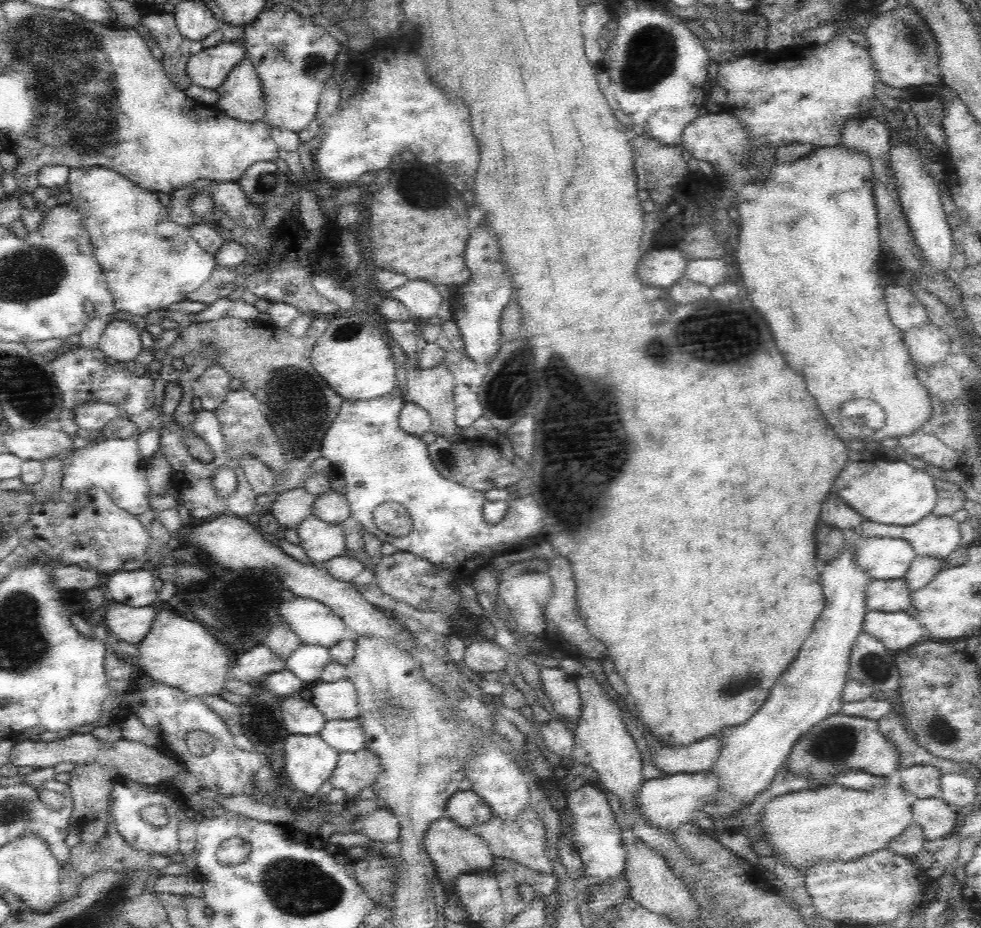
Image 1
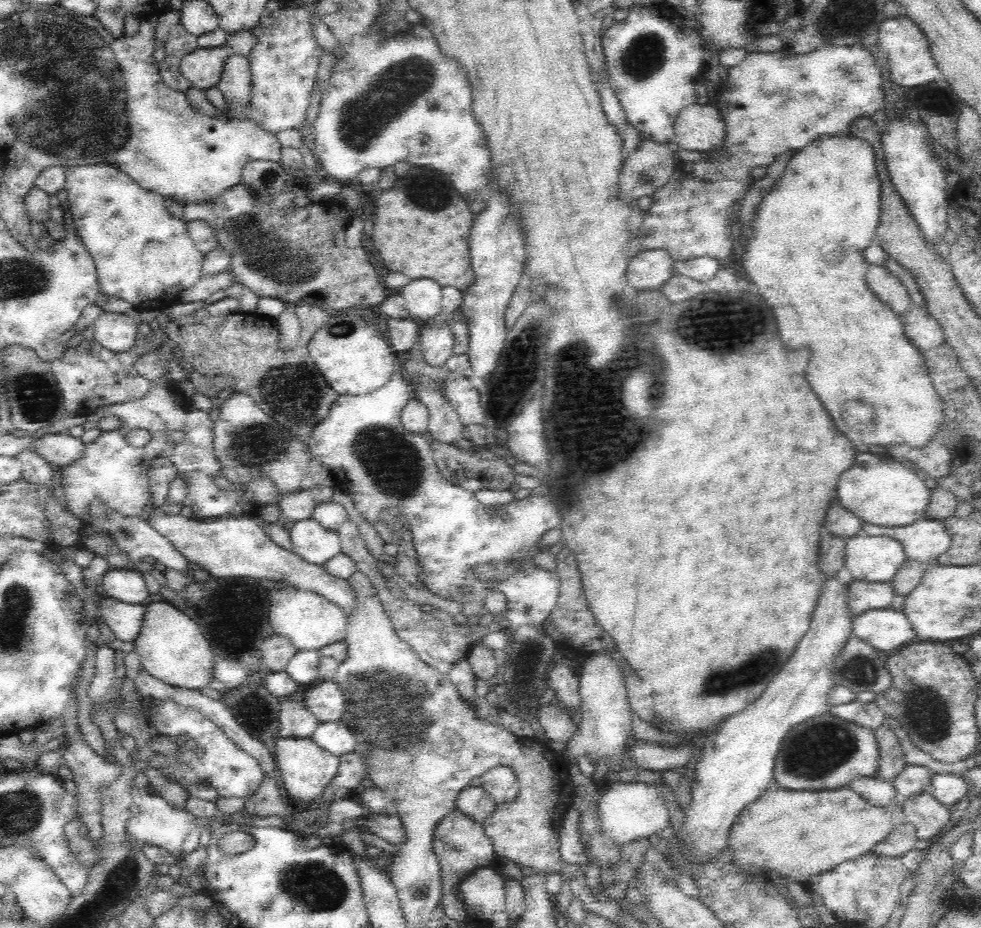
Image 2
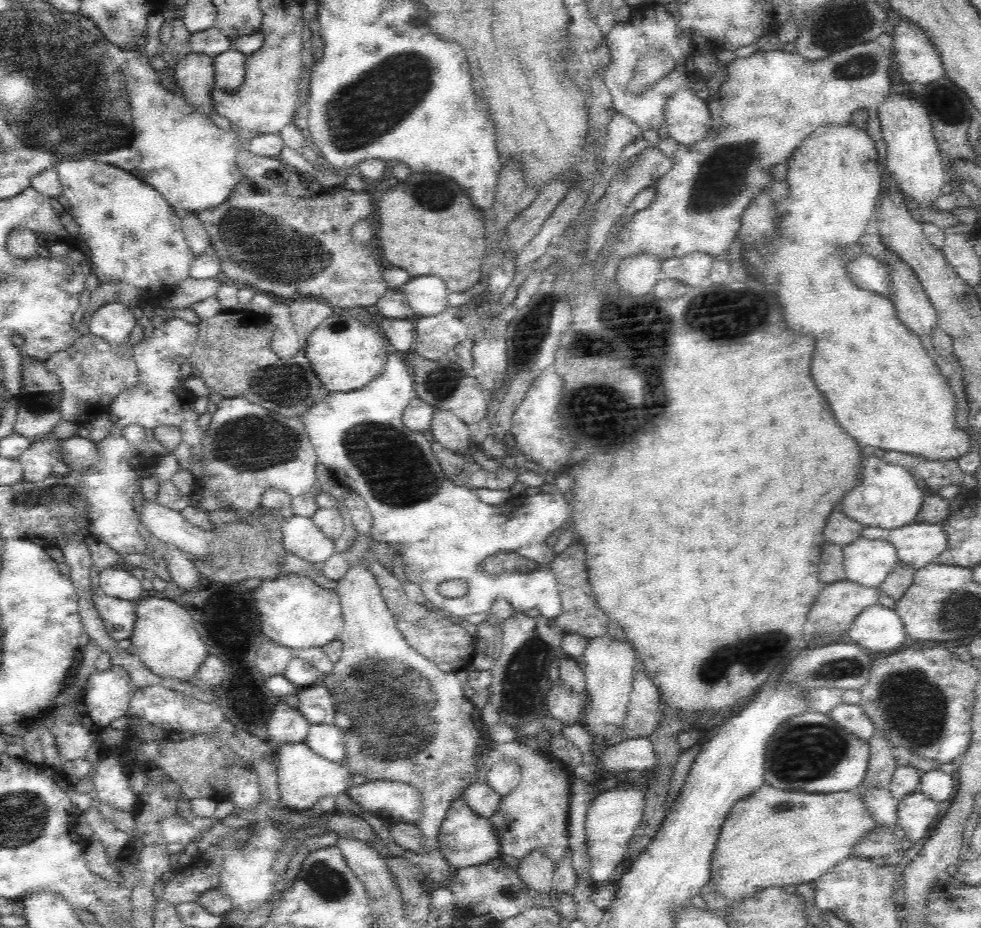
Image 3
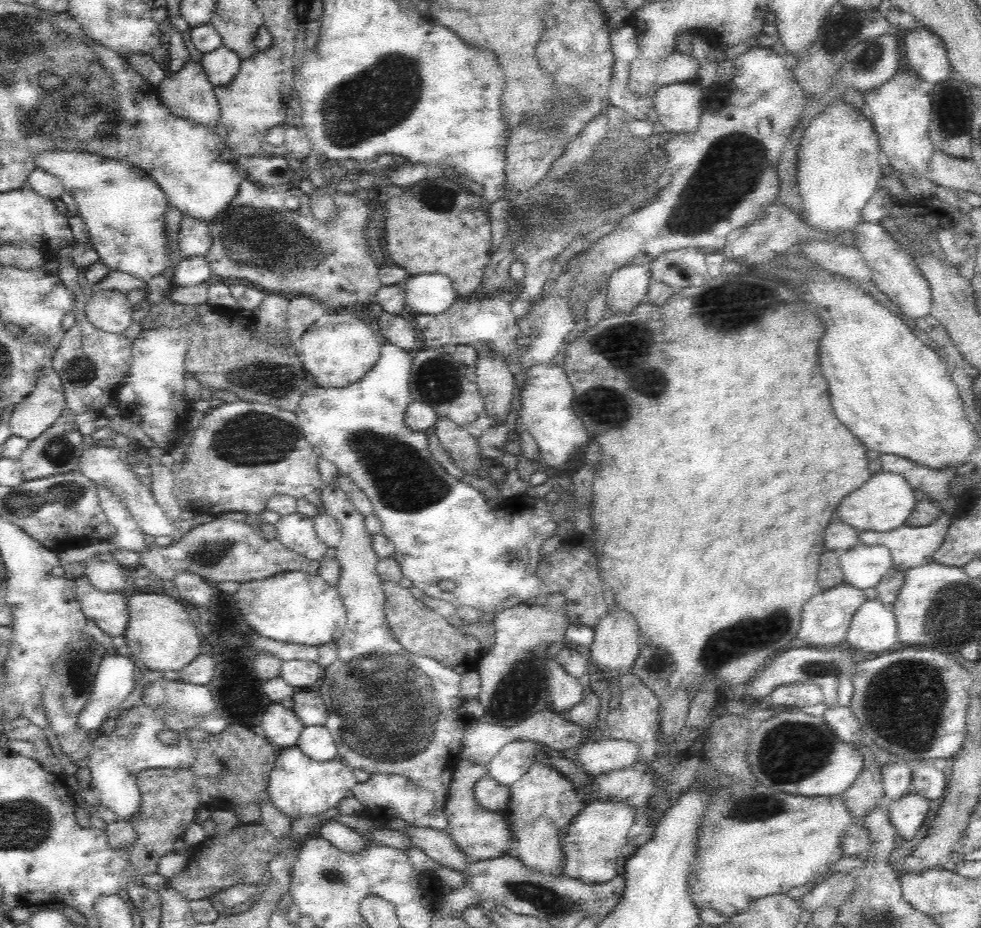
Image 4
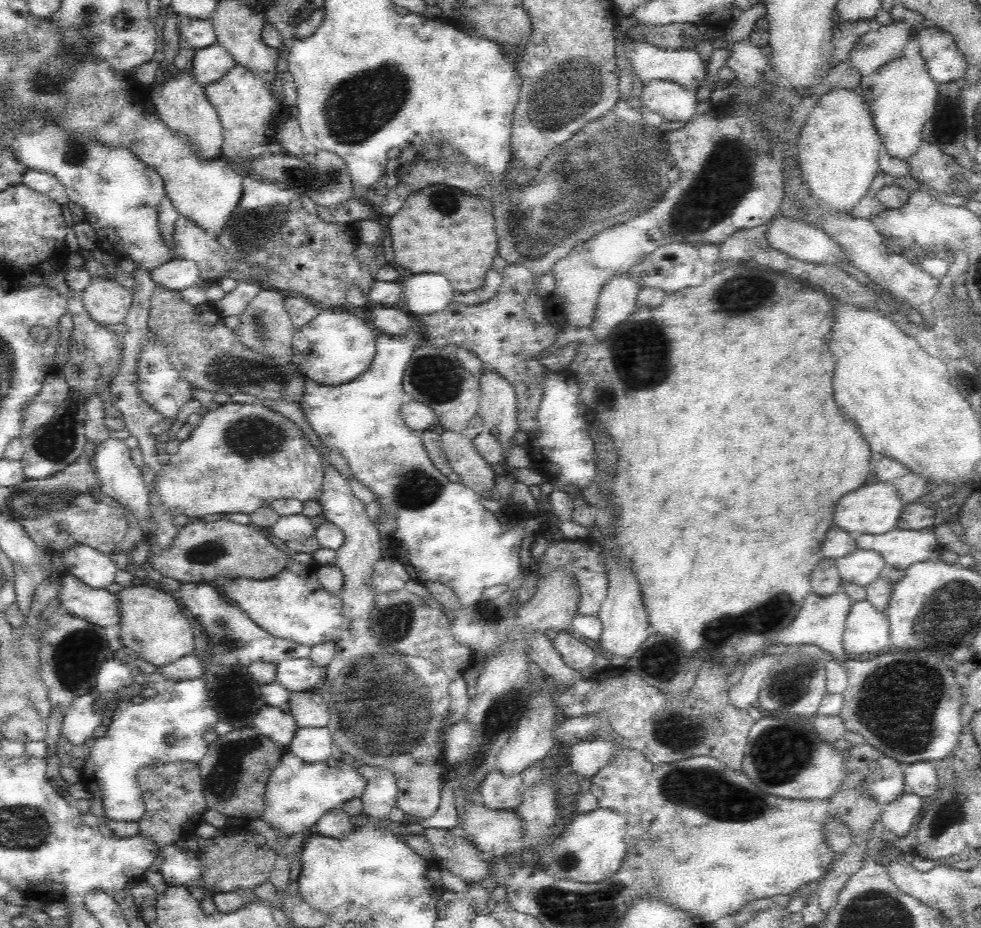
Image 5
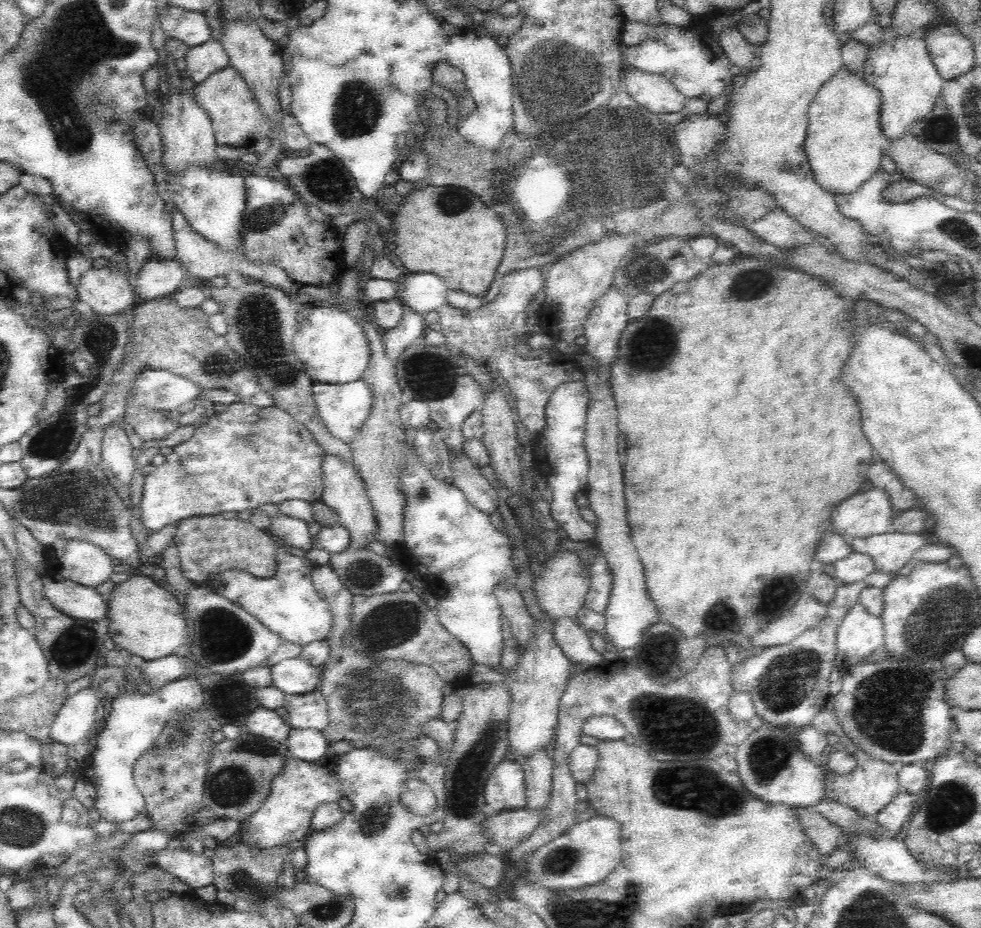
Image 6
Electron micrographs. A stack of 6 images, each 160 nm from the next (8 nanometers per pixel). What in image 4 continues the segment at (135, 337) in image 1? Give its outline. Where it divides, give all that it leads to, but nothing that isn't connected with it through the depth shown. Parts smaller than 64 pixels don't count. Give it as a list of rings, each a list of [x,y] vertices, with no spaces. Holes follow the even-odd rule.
[[[98,290],[91,293],[92,296],[85,302],[84,307],[88,321],[96,329],[106,333],[123,333],[133,323],[133,305],[128,300],[128,297],[126,297],[127,294],[123,294],[118,290]]]

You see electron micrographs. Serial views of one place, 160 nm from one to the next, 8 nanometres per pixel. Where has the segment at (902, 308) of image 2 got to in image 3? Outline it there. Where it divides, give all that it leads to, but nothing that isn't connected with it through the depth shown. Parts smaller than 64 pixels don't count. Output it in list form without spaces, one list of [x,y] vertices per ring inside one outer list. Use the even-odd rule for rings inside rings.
[[[866,253],[859,254],[846,264],[848,276],[863,291],[874,291],[890,296],[890,275],[888,265]]]

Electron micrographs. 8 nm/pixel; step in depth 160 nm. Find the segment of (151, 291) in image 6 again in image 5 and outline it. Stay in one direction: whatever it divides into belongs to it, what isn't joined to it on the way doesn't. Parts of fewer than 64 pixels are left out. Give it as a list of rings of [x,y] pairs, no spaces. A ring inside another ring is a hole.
[[[172,259],[150,270],[152,281],[156,286],[180,292],[196,285],[200,279],[200,267],[191,260]]]

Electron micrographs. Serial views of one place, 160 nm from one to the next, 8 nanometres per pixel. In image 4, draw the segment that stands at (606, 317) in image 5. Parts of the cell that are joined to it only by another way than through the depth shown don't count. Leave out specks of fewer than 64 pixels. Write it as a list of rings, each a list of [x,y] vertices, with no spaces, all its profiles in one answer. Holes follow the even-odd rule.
[[[636,264],[614,271],[610,275],[605,298],[609,316],[632,312],[646,298],[651,280],[649,269]]]

